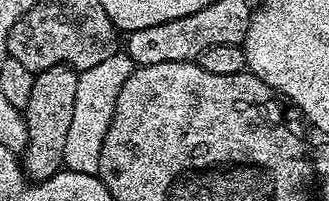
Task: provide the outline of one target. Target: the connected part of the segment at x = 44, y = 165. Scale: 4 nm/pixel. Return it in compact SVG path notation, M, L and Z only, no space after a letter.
M56 65L42 69L33 78L31 97L24 107L25 147L19 153L19 166L30 182L46 181L62 172L65 164L67 130L75 109L75 87L78 70L70 65Z

